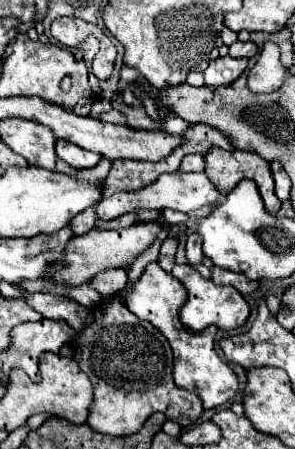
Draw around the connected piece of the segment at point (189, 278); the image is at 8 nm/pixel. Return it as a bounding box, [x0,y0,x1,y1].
[159,237,249,331]

